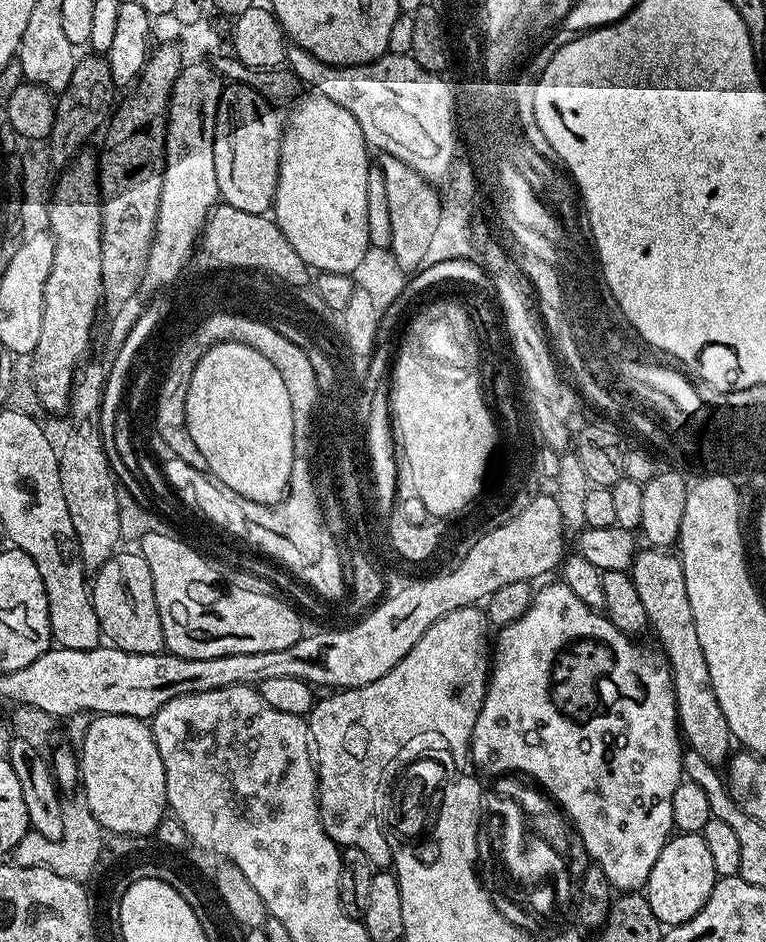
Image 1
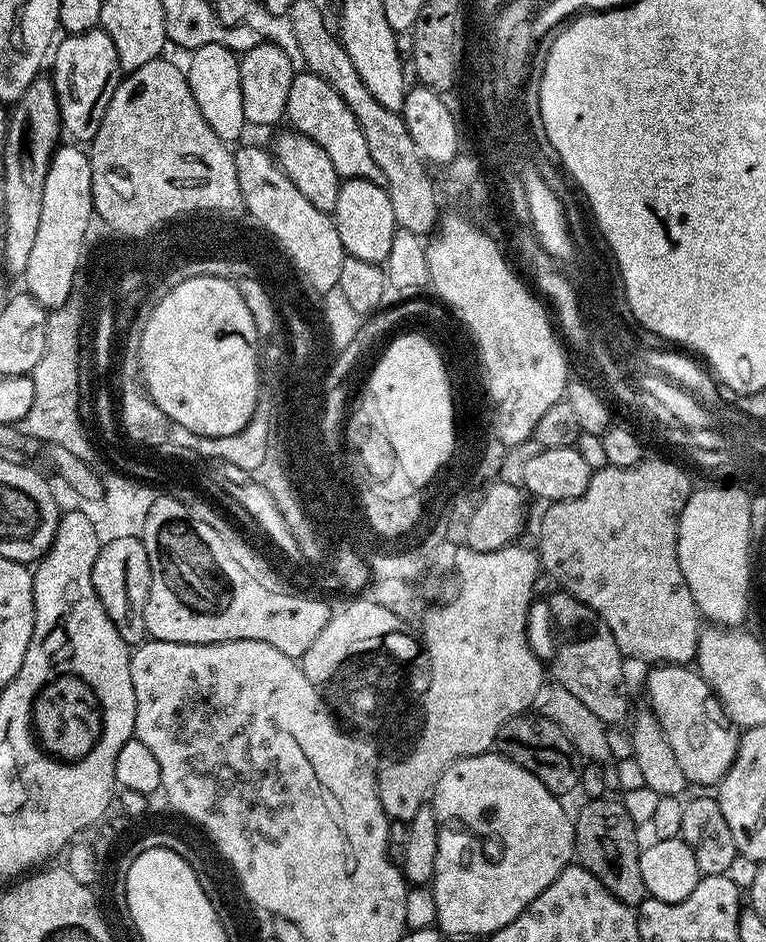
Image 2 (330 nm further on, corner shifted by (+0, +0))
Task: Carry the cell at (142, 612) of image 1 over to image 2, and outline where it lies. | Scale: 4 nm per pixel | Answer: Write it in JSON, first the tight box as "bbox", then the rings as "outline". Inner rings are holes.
{"bbox":[92,538,152,646],"outline":[[[114,538],[101,547],[92,571],[94,590],[118,634],[129,646],[139,646],[148,636],[146,630],[146,602],[150,594],[152,571],[150,558],[140,538]]]}

